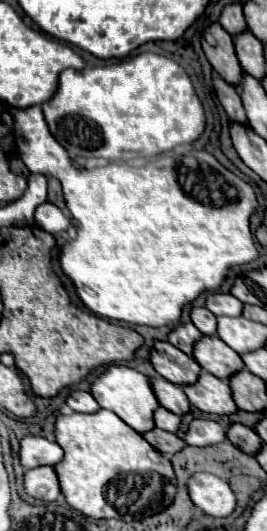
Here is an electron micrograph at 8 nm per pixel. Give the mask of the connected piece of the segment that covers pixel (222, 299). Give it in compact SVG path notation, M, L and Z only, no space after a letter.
M213 293L207 297L207 309L213 311L217 317L241 317L243 315L243 303L227 293Z

